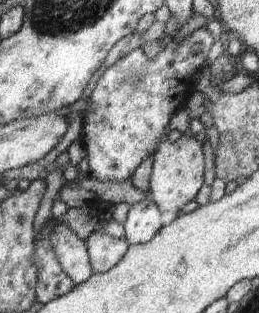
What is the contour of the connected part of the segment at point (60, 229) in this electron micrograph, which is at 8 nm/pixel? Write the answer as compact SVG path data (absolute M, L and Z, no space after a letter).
M48 218L43 226L37 229L35 240L36 236L51 245L64 272L75 285L86 282L86 279L94 274L85 239L80 239L62 220Z

